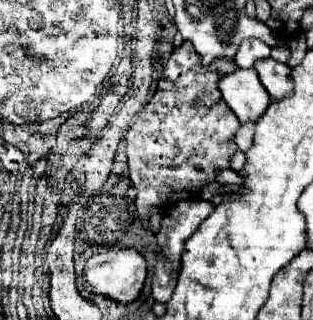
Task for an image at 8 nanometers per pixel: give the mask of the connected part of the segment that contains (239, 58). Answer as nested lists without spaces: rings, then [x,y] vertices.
[[[247,40],[247,42],[241,42],[234,59],[239,68],[253,68],[255,60],[267,58],[269,54],[271,54],[271,48],[261,40]]]

